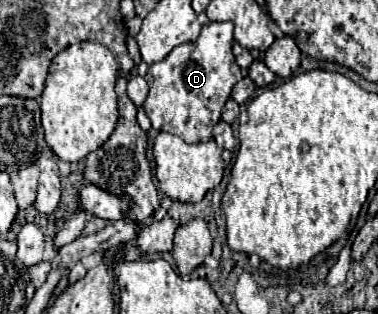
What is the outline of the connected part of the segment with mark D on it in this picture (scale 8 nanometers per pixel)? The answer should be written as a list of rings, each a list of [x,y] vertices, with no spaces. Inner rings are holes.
[[[209,22],[203,26],[197,40],[181,44],[171,54],[149,66],[147,82],[149,96],[145,100],[145,114],[149,116],[155,130],[181,136],[187,144],[207,142],[213,126],[221,120],[221,110],[229,100],[231,88],[241,78],[233,54],[233,24],[231,22]]]

